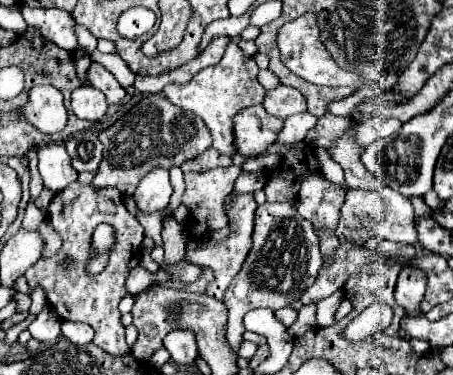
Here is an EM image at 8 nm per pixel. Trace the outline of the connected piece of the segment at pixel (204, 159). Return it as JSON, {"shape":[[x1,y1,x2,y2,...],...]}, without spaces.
{"shape":[[210,146,206,152,202,152,200,156,184,162,180,168,184,172,202,172,202,170,210,170,214,166,230,166,230,164,232,164,230,156,222,156,218,150,214,150]]}

